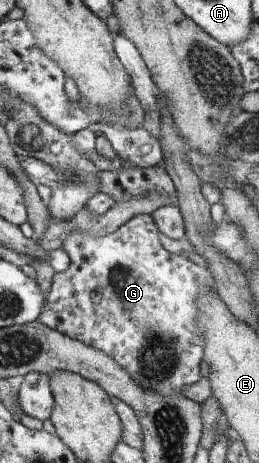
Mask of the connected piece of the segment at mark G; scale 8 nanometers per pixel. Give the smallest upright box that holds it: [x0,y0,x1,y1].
[38,213,216,395]

